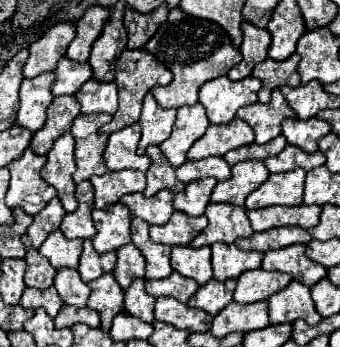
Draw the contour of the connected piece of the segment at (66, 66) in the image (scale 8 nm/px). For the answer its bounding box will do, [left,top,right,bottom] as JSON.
[51,58,91,96]

